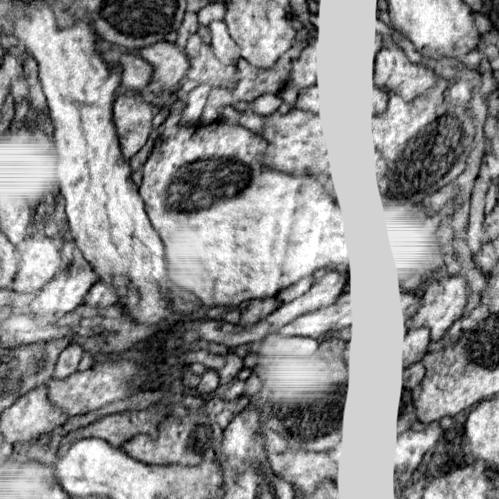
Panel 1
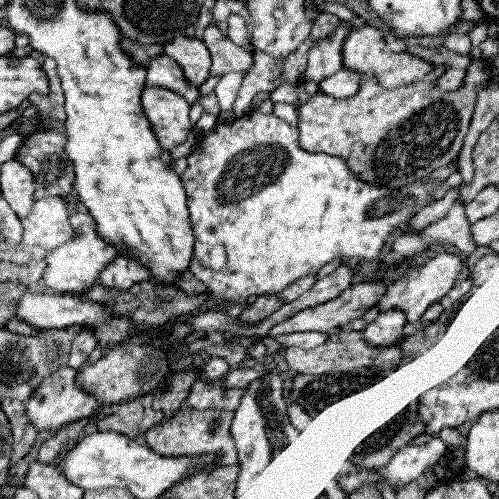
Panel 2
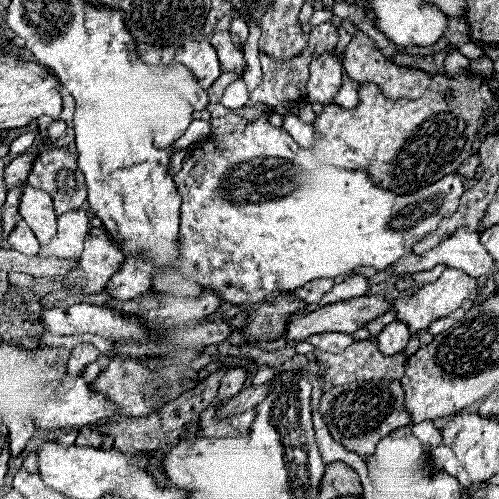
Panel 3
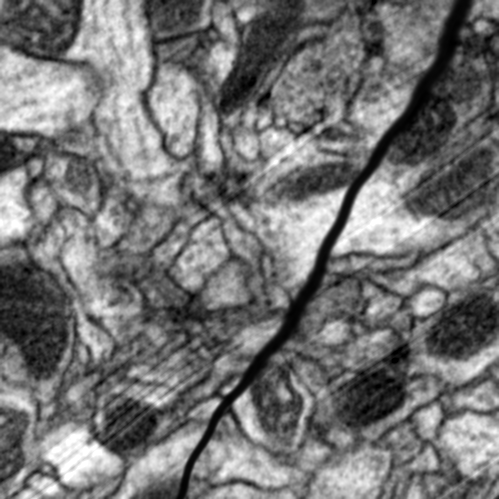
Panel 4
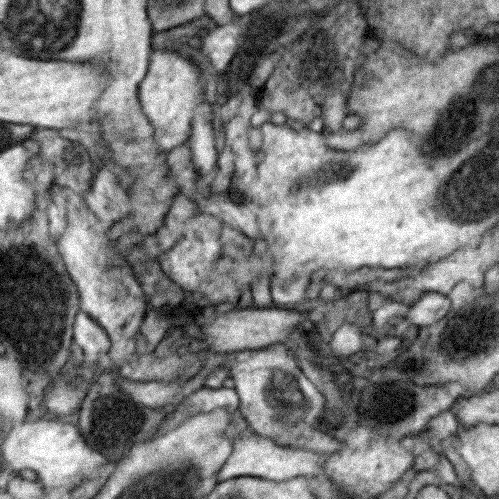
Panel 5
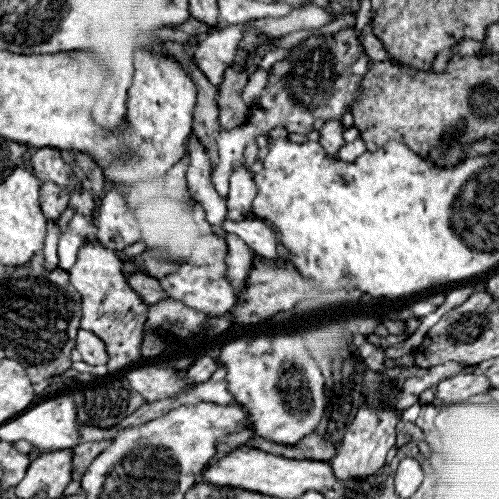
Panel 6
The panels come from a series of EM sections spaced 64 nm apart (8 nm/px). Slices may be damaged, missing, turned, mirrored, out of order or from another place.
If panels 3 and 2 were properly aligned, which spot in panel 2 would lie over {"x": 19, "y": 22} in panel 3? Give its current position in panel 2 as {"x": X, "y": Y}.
{"x": 15, "y": 16}

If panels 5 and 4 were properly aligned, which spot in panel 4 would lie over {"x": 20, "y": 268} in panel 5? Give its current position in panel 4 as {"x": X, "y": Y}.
{"x": 21, "y": 278}

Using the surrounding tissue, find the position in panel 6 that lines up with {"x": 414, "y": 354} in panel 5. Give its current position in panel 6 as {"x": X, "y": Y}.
{"x": 413, "y": 342}

